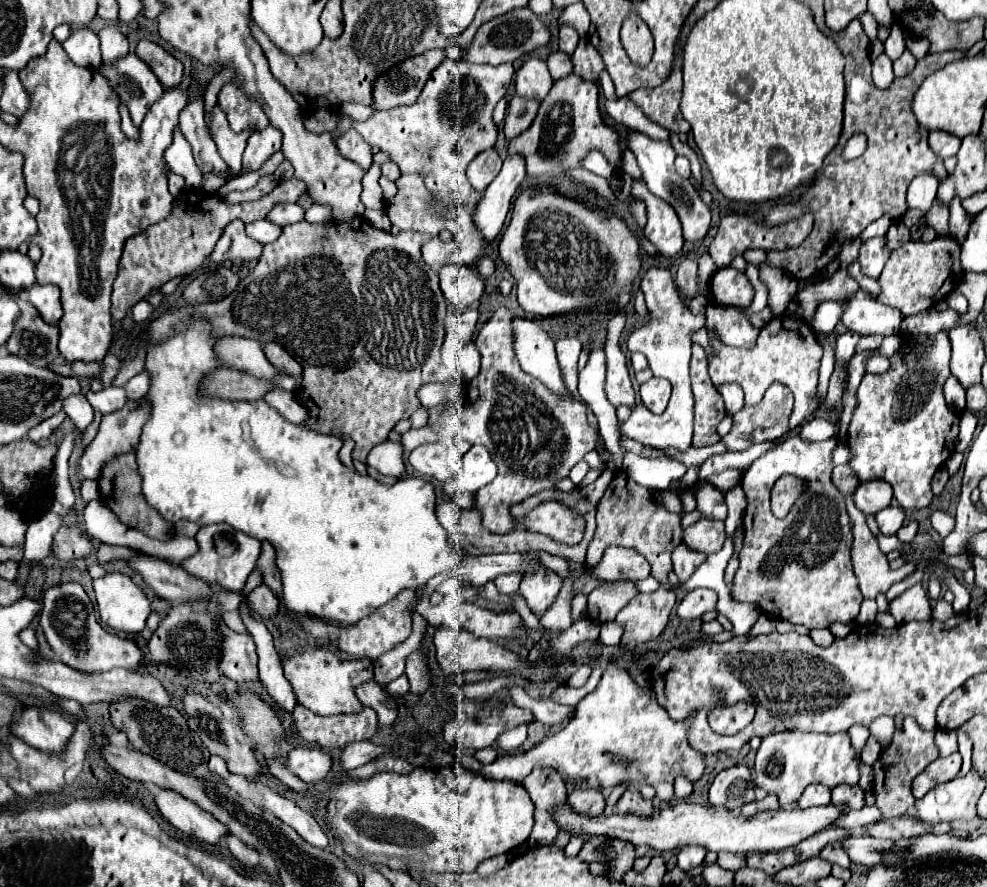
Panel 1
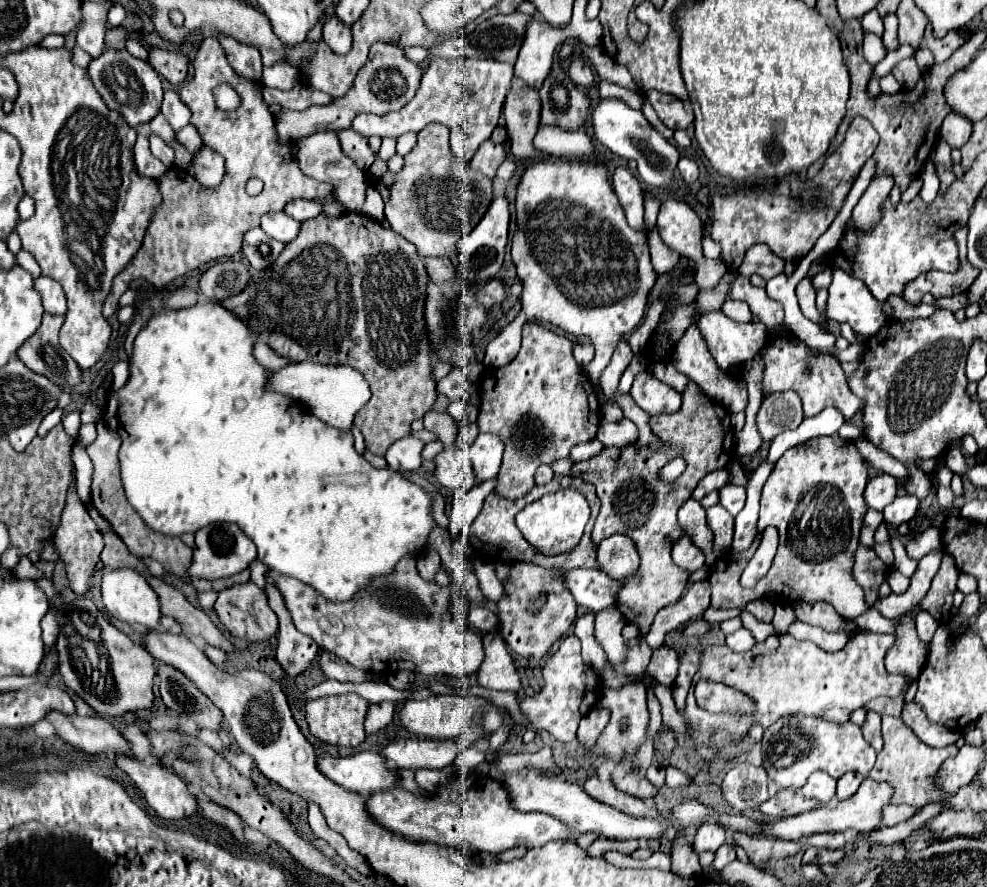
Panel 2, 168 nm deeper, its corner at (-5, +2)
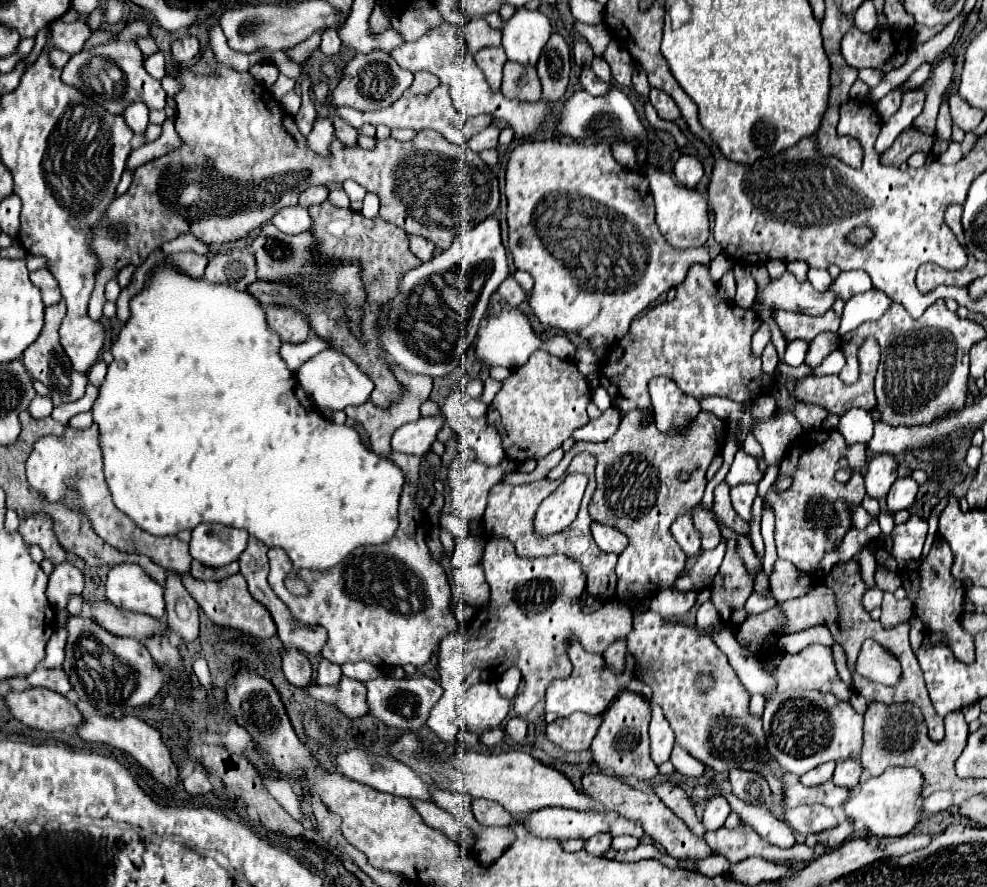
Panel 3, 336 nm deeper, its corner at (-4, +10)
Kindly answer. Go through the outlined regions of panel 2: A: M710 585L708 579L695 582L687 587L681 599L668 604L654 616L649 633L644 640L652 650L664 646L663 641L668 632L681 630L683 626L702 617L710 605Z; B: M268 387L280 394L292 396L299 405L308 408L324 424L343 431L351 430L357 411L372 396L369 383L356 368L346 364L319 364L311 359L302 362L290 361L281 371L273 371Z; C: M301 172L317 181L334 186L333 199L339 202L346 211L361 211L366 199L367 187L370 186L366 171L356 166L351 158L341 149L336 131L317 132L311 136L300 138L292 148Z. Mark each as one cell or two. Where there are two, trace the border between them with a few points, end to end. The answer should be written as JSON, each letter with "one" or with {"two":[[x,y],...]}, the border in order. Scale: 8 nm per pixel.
{"A":"one","B":"one","C":"one"}

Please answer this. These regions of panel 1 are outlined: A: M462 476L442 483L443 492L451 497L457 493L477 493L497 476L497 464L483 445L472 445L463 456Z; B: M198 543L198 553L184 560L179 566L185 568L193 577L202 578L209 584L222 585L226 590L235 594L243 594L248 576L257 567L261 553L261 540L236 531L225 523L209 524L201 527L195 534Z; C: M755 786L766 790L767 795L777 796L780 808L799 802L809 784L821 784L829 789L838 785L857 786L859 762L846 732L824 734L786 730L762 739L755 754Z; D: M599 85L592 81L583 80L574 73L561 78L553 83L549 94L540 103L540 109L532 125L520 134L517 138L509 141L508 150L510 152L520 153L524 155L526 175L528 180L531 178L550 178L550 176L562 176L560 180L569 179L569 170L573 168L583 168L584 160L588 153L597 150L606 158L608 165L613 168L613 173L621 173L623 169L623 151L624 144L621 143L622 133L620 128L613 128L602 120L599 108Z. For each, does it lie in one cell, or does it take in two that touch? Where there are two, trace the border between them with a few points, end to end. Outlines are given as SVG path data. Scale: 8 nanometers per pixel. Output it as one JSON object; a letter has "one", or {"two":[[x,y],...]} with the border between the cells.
{"A":"one","B":"one","C":"one","D":"one"}

